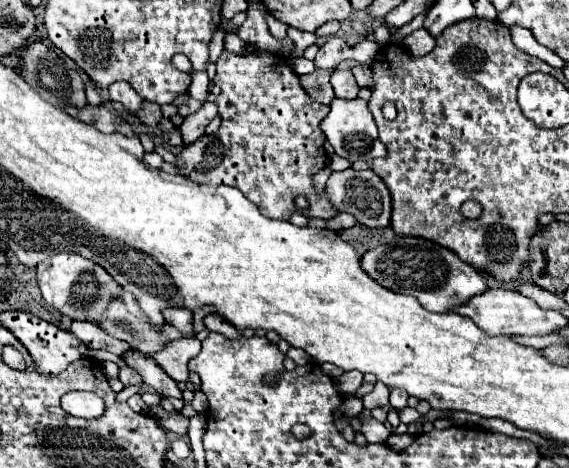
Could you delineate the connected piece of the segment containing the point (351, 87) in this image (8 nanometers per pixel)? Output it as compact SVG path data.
M336 70L330 78L334 92L338 98L356 98L360 92L360 86L356 84L354 76L350 70Z

